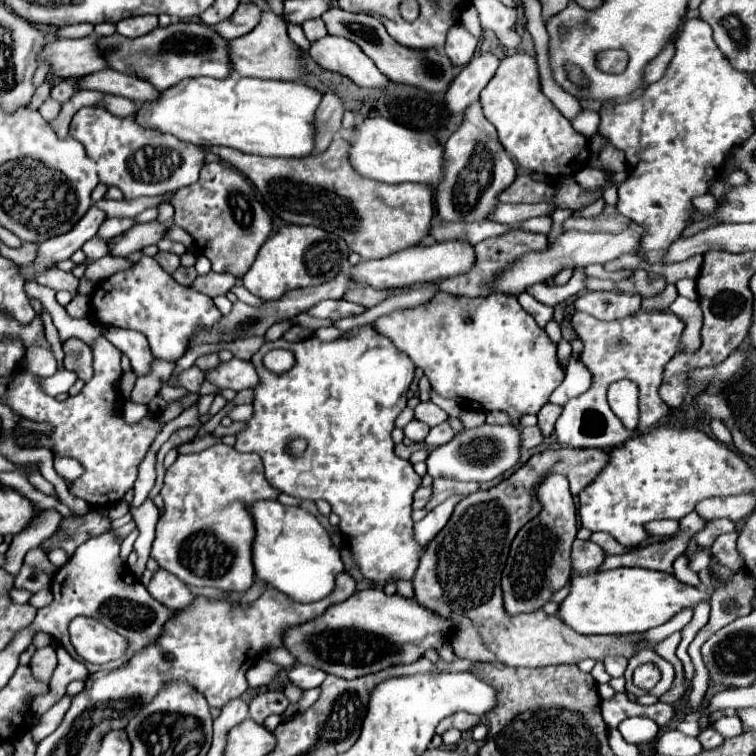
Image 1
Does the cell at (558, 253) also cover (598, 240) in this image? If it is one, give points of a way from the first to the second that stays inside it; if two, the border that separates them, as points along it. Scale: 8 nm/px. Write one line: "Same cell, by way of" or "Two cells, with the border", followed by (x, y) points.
Same cell, by way of (571, 246)

